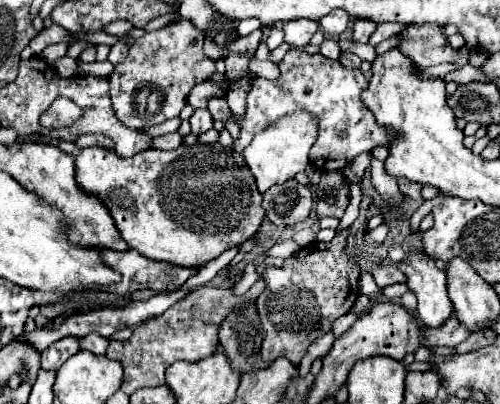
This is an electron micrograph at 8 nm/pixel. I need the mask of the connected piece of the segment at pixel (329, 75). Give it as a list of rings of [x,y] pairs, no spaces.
[[[290,49],[278,67],[280,77],[274,81],[254,77],[246,97],[246,113],[240,119],[230,111],[226,99],[212,97],[208,101],[208,111],[216,121],[222,121],[224,125],[238,121],[240,137],[234,141],[234,149],[238,153],[252,141],[256,133],[300,109],[312,113],[318,119],[320,133],[310,151],[310,163],[320,171],[342,171],[348,163],[354,161],[356,155],[372,151],[376,145],[390,143],[390,133],[378,127],[374,115],[364,107],[360,99],[360,93],[366,87],[366,77],[360,69],[348,69],[340,61],[326,59],[320,53],[310,55],[304,49]]]

